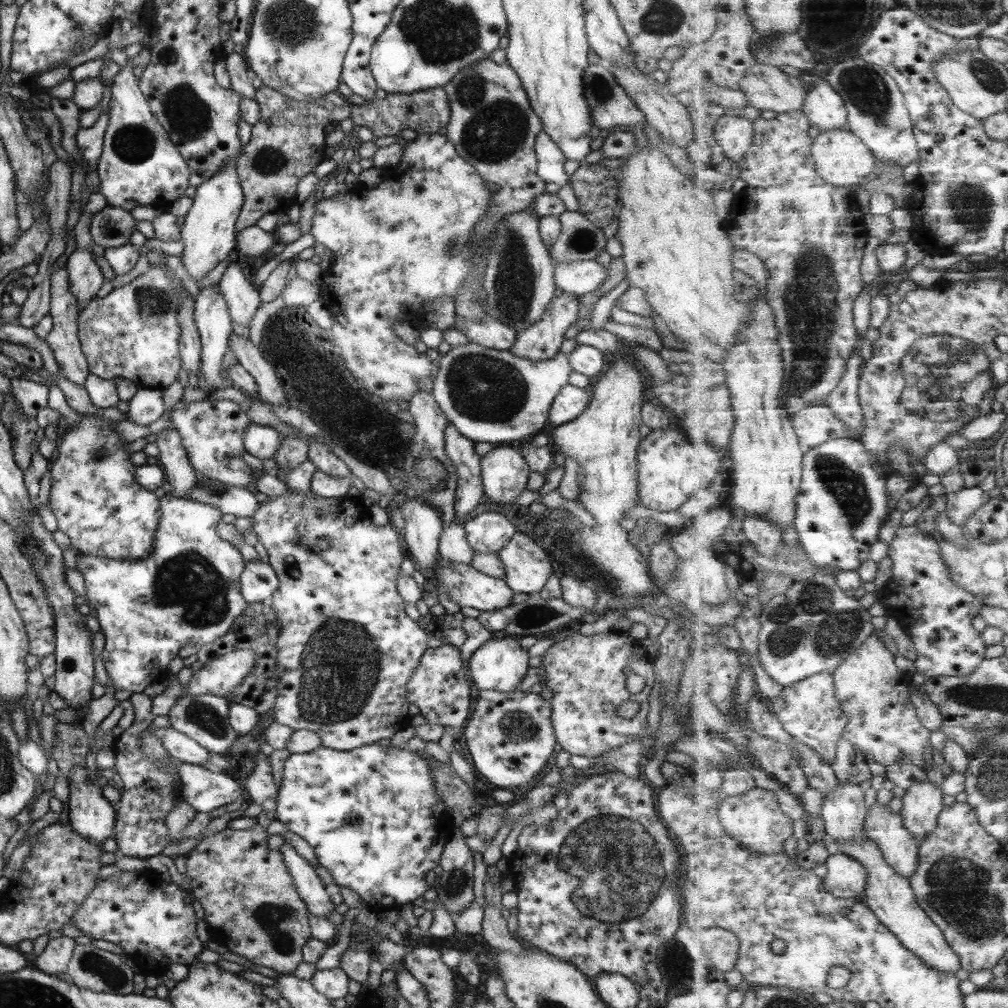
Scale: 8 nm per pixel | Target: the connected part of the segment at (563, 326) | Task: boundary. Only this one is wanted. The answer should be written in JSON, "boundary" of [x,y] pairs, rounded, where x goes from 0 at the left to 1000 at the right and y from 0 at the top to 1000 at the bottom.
{"boundary":[[[566,291],[550,294],[541,303],[535,317],[512,330],[511,339],[504,348],[525,357],[549,355],[560,338],[559,330],[571,319],[572,302],[572,294]]]}

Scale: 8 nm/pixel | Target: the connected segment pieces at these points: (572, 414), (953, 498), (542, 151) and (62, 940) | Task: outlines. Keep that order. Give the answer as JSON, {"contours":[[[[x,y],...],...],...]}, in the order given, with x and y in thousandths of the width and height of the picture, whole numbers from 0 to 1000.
{"contours":[[[[564,382],[555,385],[544,405],[544,418],[547,423],[555,423],[572,415],[584,399],[584,389]]],[[[971,483],[943,489],[938,491],[938,494],[941,517],[955,524],[959,523],[961,515],[971,507],[971,504],[977,502],[981,496],[980,488],[973,486]]],[[[539,130],[533,133],[530,141],[532,153],[532,174],[540,181],[549,181],[555,185],[563,181],[559,170],[562,157],[553,144]]],[[[61,929],[49,933],[43,944],[35,950],[35,961],[51,969],[57,969],[66,963],[66,956],[70,951],[74,936],[72,932]]]]}

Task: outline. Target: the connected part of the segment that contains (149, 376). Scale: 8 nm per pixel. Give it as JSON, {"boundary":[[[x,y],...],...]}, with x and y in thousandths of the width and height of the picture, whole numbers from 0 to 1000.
{"boundary":[[[150,266],[129,281],[110,287],[102,296],[92,296],[79,307],[75,317],[79,348],[90,371],[100,377],[113,377],[120,373],[135,385],[163,386],[174,379],[179,365],[177,350],[178,322],[175,318],[175,290],[165,274],[164,266]]]}

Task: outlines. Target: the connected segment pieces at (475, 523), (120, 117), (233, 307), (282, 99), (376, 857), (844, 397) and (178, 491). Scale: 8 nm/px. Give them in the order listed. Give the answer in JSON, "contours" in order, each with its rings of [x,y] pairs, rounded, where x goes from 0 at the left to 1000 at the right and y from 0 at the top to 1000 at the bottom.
{"contours":[[[[484,507],[460,518],[459,525],[461,537],[469,549],[492,549],[512,528],[501,512]]],[[[126,59],[109,84],[106,125],[101,148],[95,159],[98,190],[107,204],[130,210],[134,204],[154,203],[163,206],[184,192],[188,183],[188,167],[184,158],[167,138],[148,110],[146,99],[132,74],[132,63]]],[[[232,257],[220,271],[216,280],[216,289],[223,299],[228,316],[246,325],[249,314],[259,300],[256,287],[245,279]]],[[[259,84],[253,90],[252,99],[257,104],[257,120],[248,128],[248,138],[240,145],[232,159],[232,168],[240,188],[241,202],[238,206],[233,228],[253,223],[265,212],[282,212],[290,202],[295,180],[304,173],[311,172],[313,165],[320,159],[322,138],[320,126],[332,120],[345,118],[348,103],[335,91],[324,93],[309,101],[295,102],[270,87]]],[[[369,737],[340,746],[316,740],[309,746],[288,748],[281,757],[280,774],[275,783],[274,813],[283,819],[283,823],[295,827],[311,841],[314,855],[326,865],[332,875],[332,882],[340,880],[350,883],[360,895],[363,895],[364,901],[369,905],[376,905],[386,900],[395,902],[419,889],[420,885],[425,882],[422,867],[435,857],[440,837],[446,832],[451,822],[439,796],[434,792],[430,784],[423,753],[416,751],[414,747],[405,742],[378,741],[376,738]]],[[[851,341],[848,349],[843,353],[840,362],[840,369],[836,372],[834,379],[825,391],[821,393],[818,400],[827,407],[832,417],[835,417],[843,427],[844,435],[854,435],[858,427],[857,407],[852,393],[854,361],[856,355],[851,348]]],[[[164,425],[155,431],[154,442],[158,447],[156,454],[160,460],[160,467],[170,484],[169,491],[174,494],[186,495],[188,484],[193,482],[192,467],[188,461],[184,446],[176,429]]]]}

